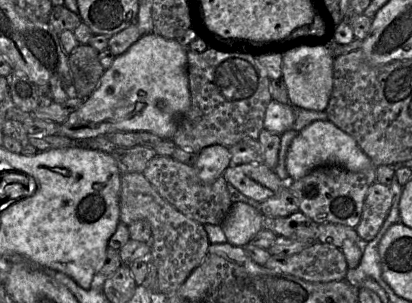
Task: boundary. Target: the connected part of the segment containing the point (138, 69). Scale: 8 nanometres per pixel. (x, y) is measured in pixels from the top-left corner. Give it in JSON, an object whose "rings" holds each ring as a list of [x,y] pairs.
{"rings":[[[149,33],[115,57],[95,91],[59,125],[58,135],[89,140],[113,132],[151,132],[172,139],[179,118],[189,110],[191,96],[187,75],[187,47],[175,39]]]}

